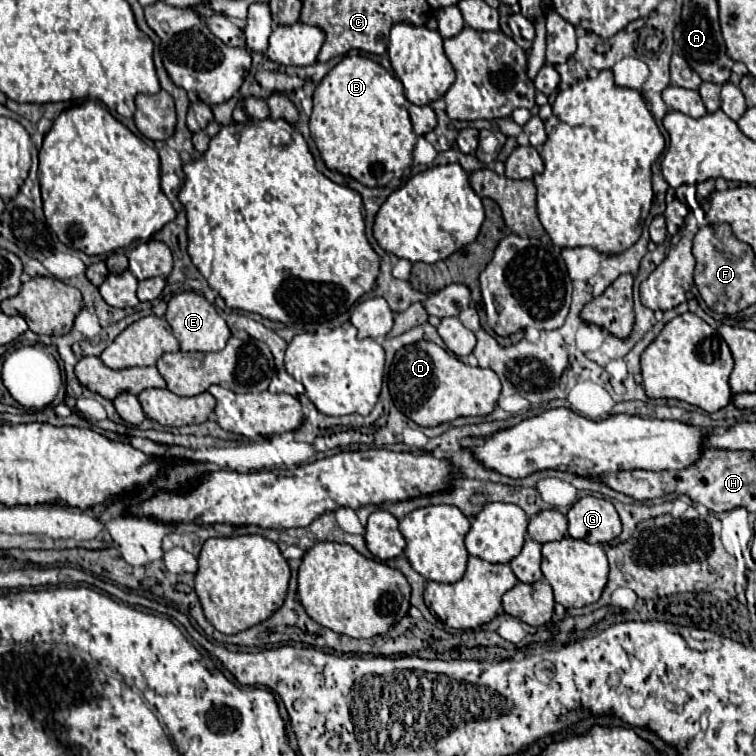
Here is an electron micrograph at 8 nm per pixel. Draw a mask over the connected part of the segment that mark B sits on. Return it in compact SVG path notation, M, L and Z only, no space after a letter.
M359 54L345 56L313 92L309 130L325 166L369 188L399 180L413 162L417 142L407 104L403 84L381 64Z

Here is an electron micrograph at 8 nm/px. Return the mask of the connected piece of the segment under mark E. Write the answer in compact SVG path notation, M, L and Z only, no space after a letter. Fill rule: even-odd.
M177 292L167 304L165 320L169 322L183 352L217 352L225 348L225 342L231 338L231 330L227 322L217 314L215 306L195 292Z

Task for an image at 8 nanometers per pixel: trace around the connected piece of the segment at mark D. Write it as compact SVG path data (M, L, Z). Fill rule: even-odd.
M415 342L397 350L389 368L389 392L395 406L419 426L439 426L459 416L487 416L495 410L501 392L499 376L487 368L473 368L463 364L451 352L435 342ZM419 404L433 404L433 408L419 408Z

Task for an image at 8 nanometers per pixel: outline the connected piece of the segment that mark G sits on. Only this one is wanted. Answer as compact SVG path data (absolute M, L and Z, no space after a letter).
M583 496L567 514L569 536L585 542L611 542L621 534L621 520L609 500Z

